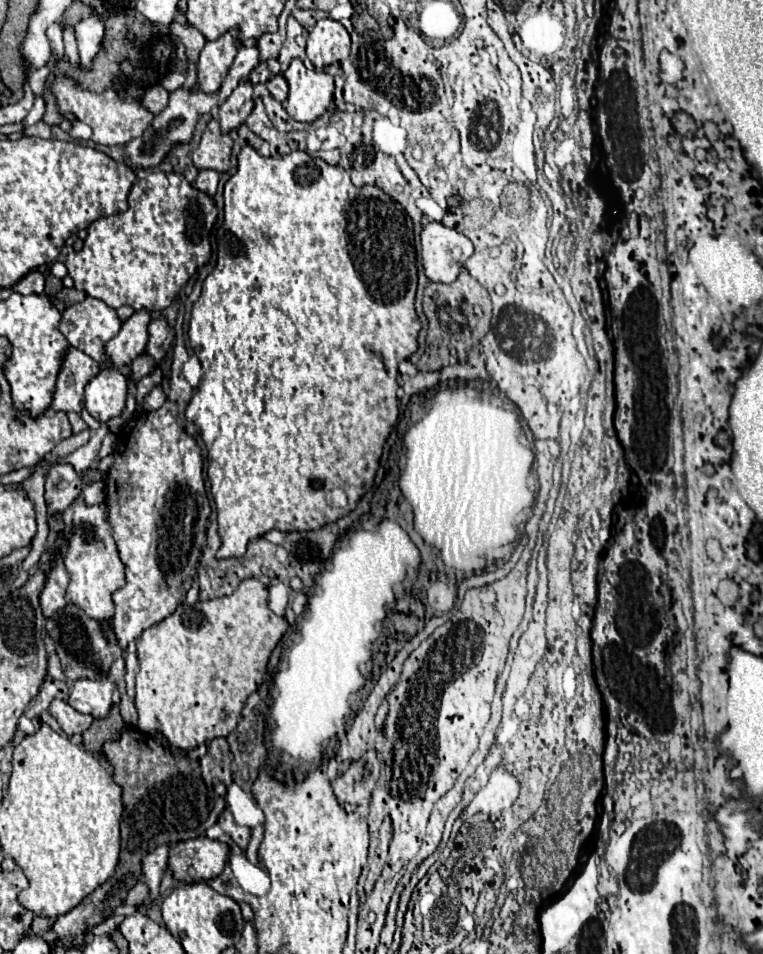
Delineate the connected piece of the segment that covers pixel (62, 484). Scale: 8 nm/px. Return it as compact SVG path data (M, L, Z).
M66 462L54 464L46 478L46 502L48 502L48 514L64 512L72 498L82 492L82 480L74 472L74 468Z

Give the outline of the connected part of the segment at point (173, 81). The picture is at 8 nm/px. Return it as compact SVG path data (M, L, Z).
M171 71L162 78L162 86L168 91L172 92L180 88L185 82L185 75L180 72Z

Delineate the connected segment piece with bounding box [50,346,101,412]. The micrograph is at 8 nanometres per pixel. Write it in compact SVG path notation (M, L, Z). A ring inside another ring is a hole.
M74 346L64 350L62 368L56 378L56 390L52 398L52 410L56 412L80 412L84 386L100 372L100 365Z

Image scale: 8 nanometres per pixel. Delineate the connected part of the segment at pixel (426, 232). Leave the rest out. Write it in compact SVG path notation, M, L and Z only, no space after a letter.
M438 222L424 226L420 242L426 276L440 284L452 284L464 268L464 262L474 254L474 246L464 234Z

